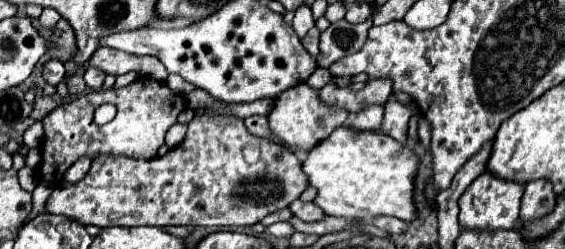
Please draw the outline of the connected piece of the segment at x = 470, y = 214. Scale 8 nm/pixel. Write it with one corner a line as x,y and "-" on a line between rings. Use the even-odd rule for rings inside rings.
483,172
475,182
463,192
463,198
459,198
459,226
463,230
485,230
485,232
497,232
497,230
511,230
513,224
519,218
519,202
523,196
523,184
501,180
491,176
489,172

